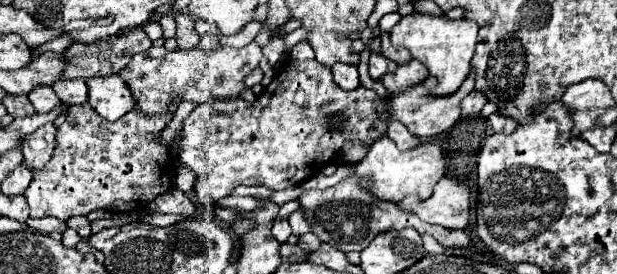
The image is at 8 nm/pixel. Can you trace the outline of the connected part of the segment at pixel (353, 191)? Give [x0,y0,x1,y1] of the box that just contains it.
[299,172,475,252]

